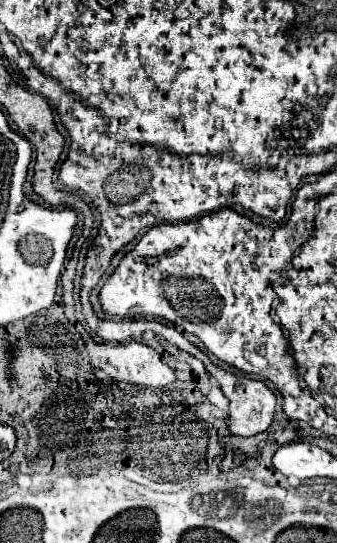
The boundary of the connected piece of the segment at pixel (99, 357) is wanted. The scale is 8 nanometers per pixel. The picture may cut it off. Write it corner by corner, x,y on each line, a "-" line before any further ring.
75,324
80,334
84,336
86,358
90,358
90,366
94,366
102,378
114,378
114,382
130,382
130,386
150,386
150,390
168,390
176,382
172,368
162,362
154,348
134,341
125,346
96,344
81,324

